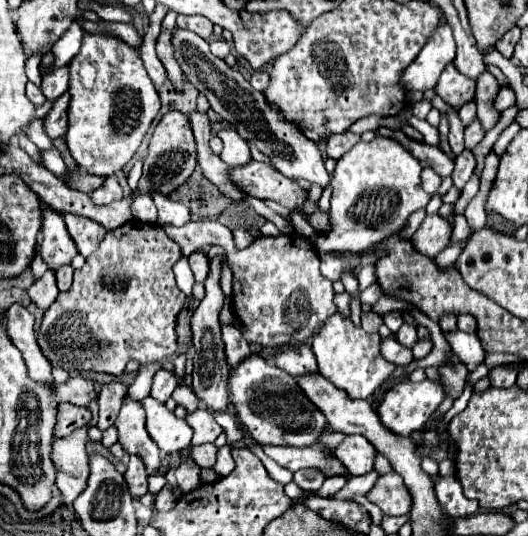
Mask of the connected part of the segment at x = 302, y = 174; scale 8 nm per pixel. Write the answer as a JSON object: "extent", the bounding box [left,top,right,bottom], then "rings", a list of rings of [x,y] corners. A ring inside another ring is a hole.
{"extent":[173,29,329,191],"rings":[[[175,29],[173,47],[175,47],[175,57],[183,73],[189,77],[189,81],[203,95],[207,95],[211,109],[219,113],[243,139],[255,143],[257,149],[265,153],[283,175],[293,179],[305,179],[311,185],[319,185],[323,191],[327,189],[329,173],[323,165],[323,157],[317,145],[311,143],[307,137],[303,137],[303,133],[297,131],[293,123],[281,119],[281,113],[265,101],[261,91],[253,91],[249,81],[239,71],[227,67],[223,59],[215,57],[209,51],[209,43],[205,39],[201,39],[191,31]]]}

